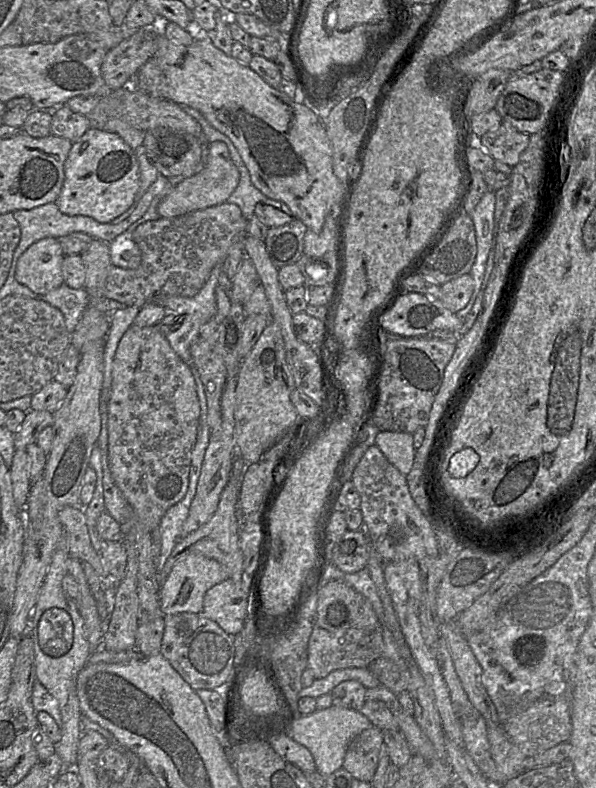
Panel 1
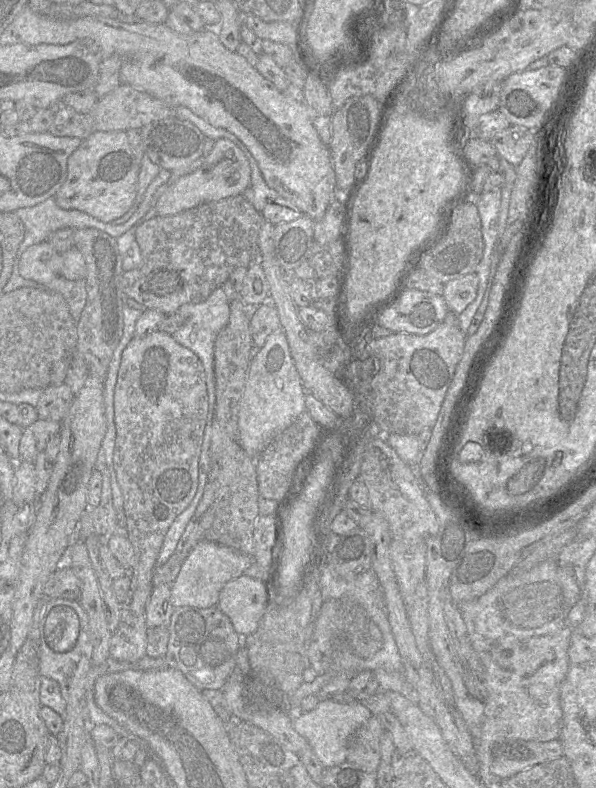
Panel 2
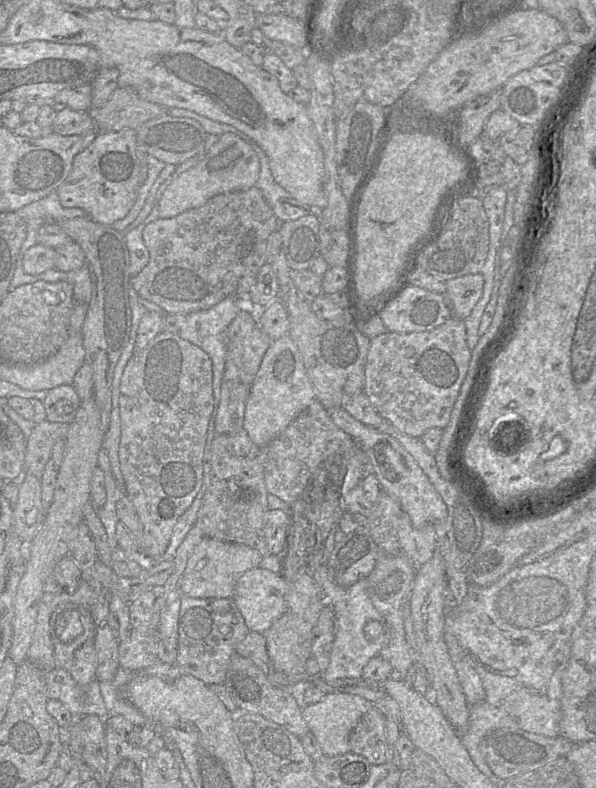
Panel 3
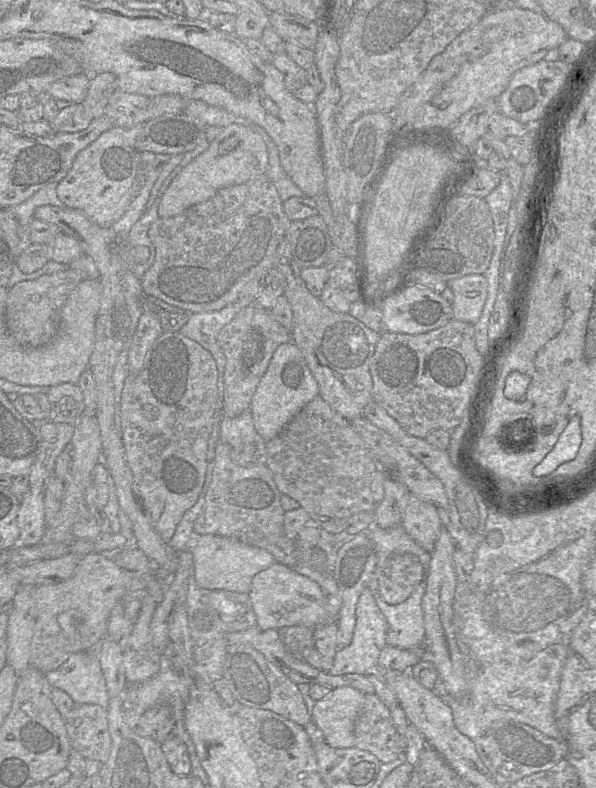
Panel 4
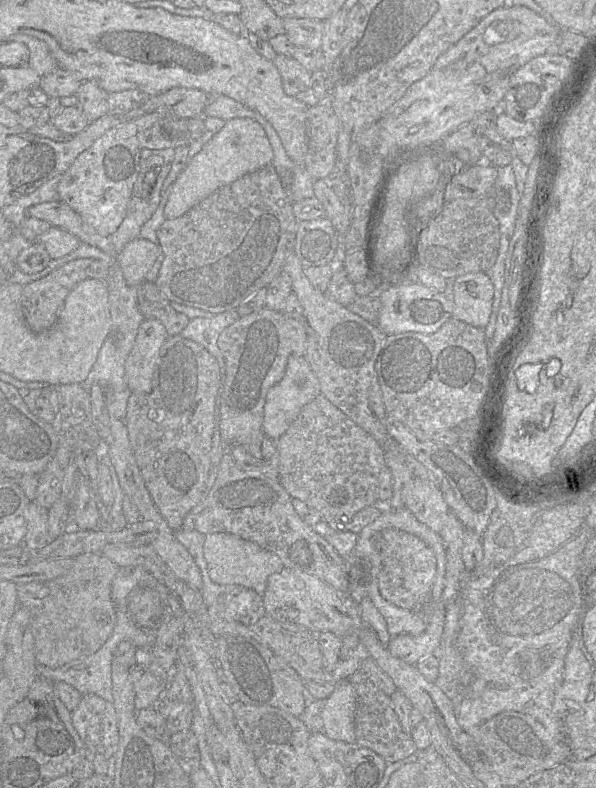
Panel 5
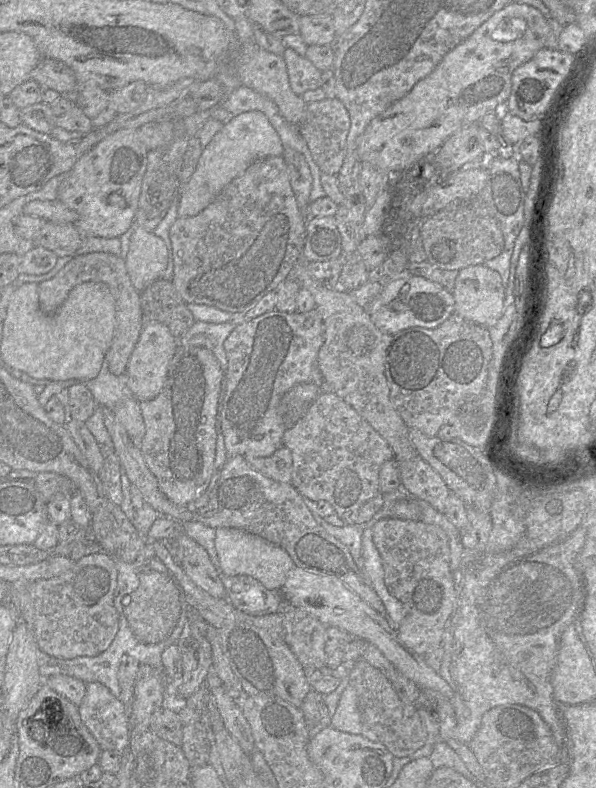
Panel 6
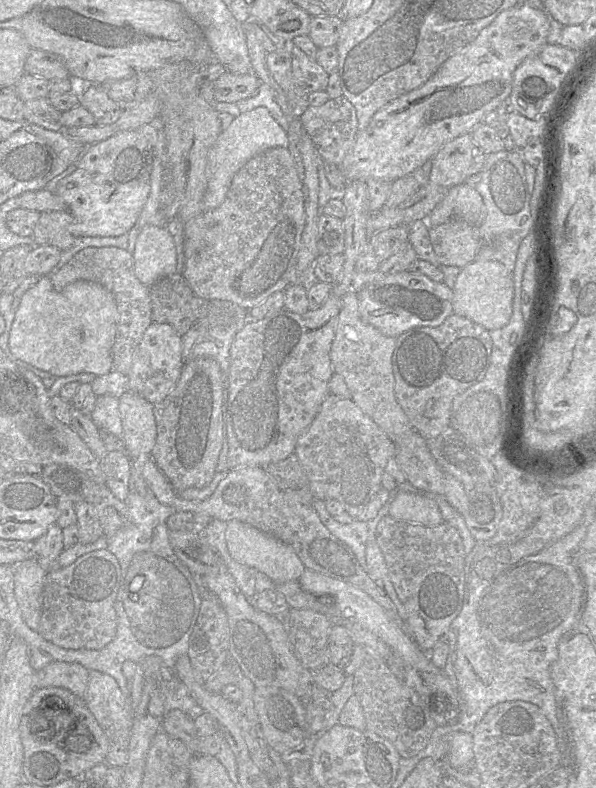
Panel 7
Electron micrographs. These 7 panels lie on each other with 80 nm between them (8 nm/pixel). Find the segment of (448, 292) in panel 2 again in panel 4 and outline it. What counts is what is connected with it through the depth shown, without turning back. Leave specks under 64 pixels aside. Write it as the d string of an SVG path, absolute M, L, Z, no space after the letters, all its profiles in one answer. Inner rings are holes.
M470 274L447 282L453 292L453 319L476 324L479 320L486 298L487 280L482 274Z

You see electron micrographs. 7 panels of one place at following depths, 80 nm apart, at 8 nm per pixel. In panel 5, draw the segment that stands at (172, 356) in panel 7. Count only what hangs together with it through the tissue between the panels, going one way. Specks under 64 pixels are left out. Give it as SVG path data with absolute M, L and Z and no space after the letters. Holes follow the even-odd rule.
M146 318L141 323L126 363L126 380L132 392L149 393L160 348L169 334L158 320Z

